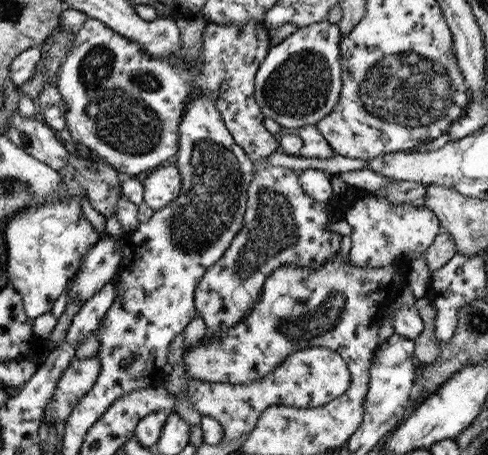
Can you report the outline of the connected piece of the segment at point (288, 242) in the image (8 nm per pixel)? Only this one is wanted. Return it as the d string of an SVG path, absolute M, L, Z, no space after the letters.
M270 166L255 169L252 179L248 184L246 191L245 212L243 213L241 229L237 235L234 235L230 245L224 250L222 257L214 263L213 266L206 268L206 272L202 274L202 278L198 280L198 284L194 288L194 307L196 307L195 317L200 317L204 327L206 327L204 339L206 337L214 337L230 327L234 327L246 311L250 311L254 307L258 295L262 289L264 279L270 275L270 271L274 271L276 267L282 265L298 265L298 267L318 267L322 265L326 259L334 257L334 253L339 251L341 235L331 231L328 223L331 220L343 219L344 213L348 207L351 207L361 196L376 197L376 199L386 199L390 203L410 203L414 207L424 205L424 193L426 188L416 181L399 181L388 182L382 188L378 188L376 192L370 192L370 195L361 195L359 192L353 193L348 191L337 202L334 199L326 202L317 202L308 197L298 184L297 171L284 168L282 166Z

